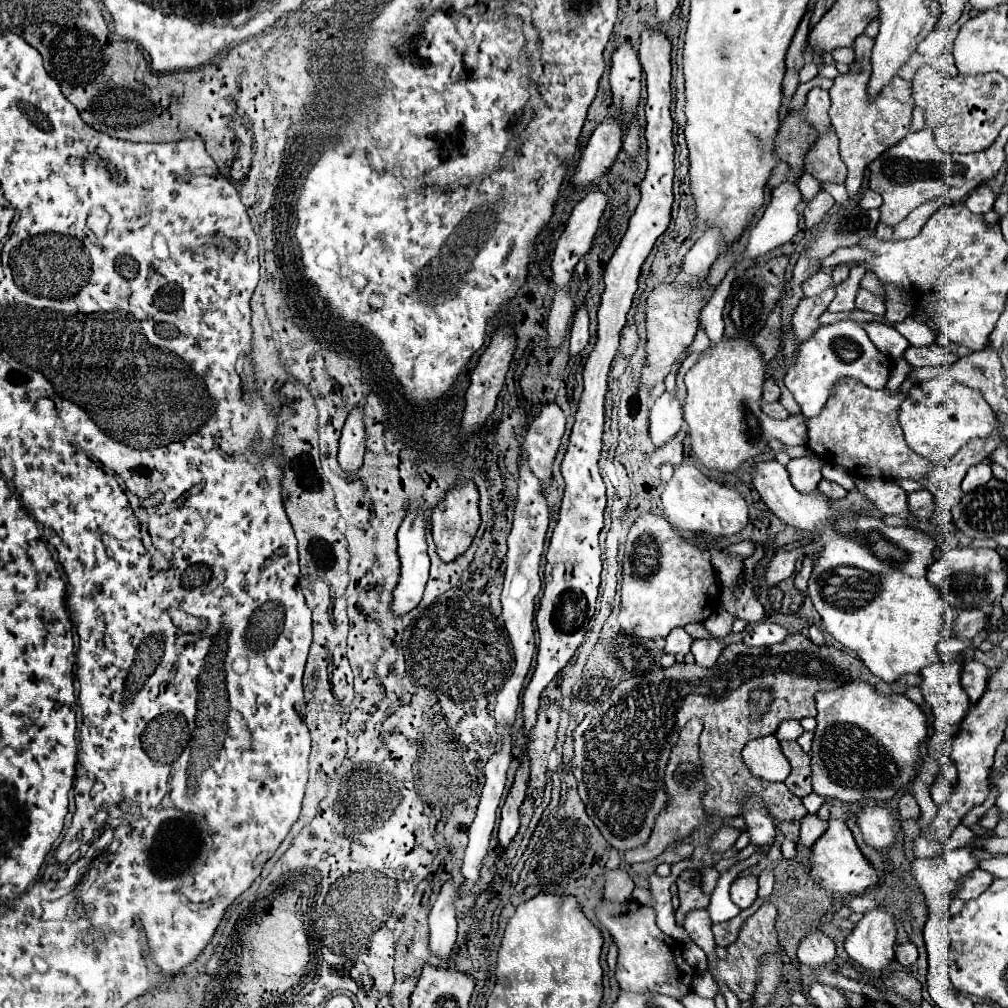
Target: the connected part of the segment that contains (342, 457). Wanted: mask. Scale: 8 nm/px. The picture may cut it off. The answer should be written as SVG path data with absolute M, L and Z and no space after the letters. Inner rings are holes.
M352 410L348 416L342 436L340 436L340 446L338 446L338 464L346 472L356 472L362 466L362 456L364 456L364 422L362 422L362 410Z

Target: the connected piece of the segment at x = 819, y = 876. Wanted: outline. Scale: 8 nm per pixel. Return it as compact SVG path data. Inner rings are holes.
M830 820L826 832L815 842L811 852L814 880L822 882L822 886L832 894L862 894L870 888L876 888L884 880L884 872L878 872L866 856L860 852L852 832L842 820Z

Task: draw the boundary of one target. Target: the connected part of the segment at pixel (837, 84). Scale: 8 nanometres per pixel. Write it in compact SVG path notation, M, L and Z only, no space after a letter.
M848 72L838 76L834 80L834 86L830 88L830 98L832 98L830 120L840 140L840 158L848 168L848 178L844 184L850 198L856 198L860 194L868 164L910 132L910 120L914 108L912 84L898 76L876 98L868 98L866 86L868 86L866 72L858 72L858 74Z

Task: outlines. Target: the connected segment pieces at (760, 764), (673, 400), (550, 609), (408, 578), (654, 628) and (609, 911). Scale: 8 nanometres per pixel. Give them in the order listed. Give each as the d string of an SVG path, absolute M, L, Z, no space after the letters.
M776 736L750 740L742 750L742 758L756 778L768 782L784 782L790 774L790 764L782 754Z
M664 392L650 410L650 438L654 446L662 446L682 430L684 406L676 392Z
M646 26L640 34L640 64L646 72L648 100L646 100L646 140L648 140L648 172L642 180L642 200L636 212L630 218L630 226L622 236L620 246L604 268L604 294L602 304L598 308L598 340L594 350L590 352L584 364L584 392L578 404L576 422L570 434L570 444L566 456L562 460L562 476L566 482L560 518L552 532L550 546L546 552L546 586L540 602L540 610L536 612L536 626L540 632L538 660L536 672L522 696L522 714L524 714L524 730L530 730L536 722L538 700L542 690L552 682L552 678L568 664L580 646L588 622L594 616L596 596L600 586L600 546L598 534L602 530L602 512L606 506L604 482L598 472L598 460L602 450L602 434L604 434L604 412L606 412L606 392L608 392L608 372L610 364L618 352L620 332L626 326L626 314L632 306L632 298L638 290L638 278L642 264L646 262L656 238L668 228L670 208L672 208L672 178L674 178L674 144L672 144L672 116L670 116L670 52L672 42L660 28Z
M408 512L406 520L402 522L400 530L398 530L398 556L400 556L400 580L392 592L392 604L390 604L390 612L394 616L404 616L410 610L414 610L422 596L424 596L424 586L428 582L428 574L430 574L430 558L426 554L426 522L422 520L422 516Z
M656 514L638 516L632 524L626 540L624 552L624 580L622 580L622 608L618 614L618 622L626 634L638 636L644 640L666 638L672 628L686 626L690 622L704 622L712 612L714 604L720 600L720 584L716 582L716 574L710 564L710 552L702 552L696 544L680 538L672 526Z
M602 900L596 908L596 916L604 928L612 934L618 946L618 966L616 980L622 990L636 994L664 994L670 998L684 998L694 992L694 978L698 970L692 968L682 956L682 944L668 938L656 926L656 914L650 908L628 900L628 902L608 902Z

